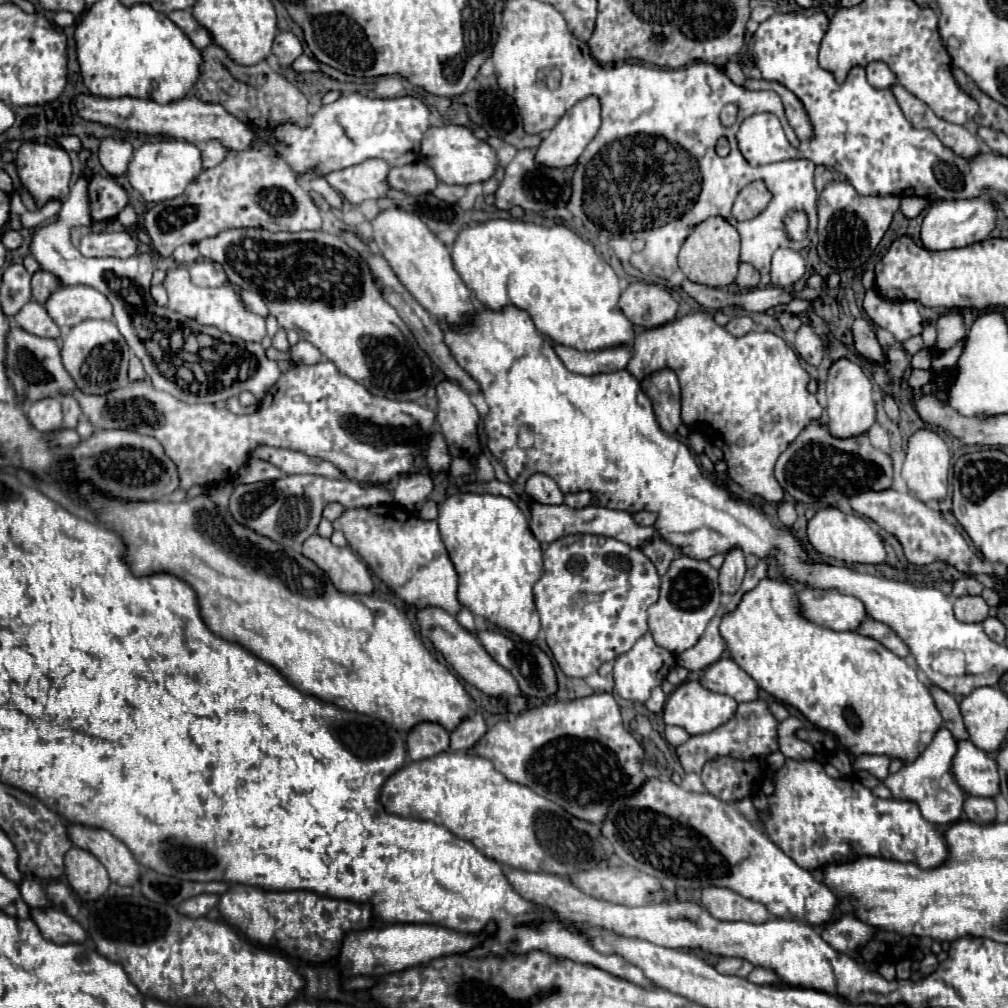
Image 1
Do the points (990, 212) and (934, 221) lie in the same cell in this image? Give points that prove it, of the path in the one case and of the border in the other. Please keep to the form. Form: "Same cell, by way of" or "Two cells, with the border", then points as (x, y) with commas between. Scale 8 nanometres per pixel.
Same cell, by way of (973, 204), (951, 214)

